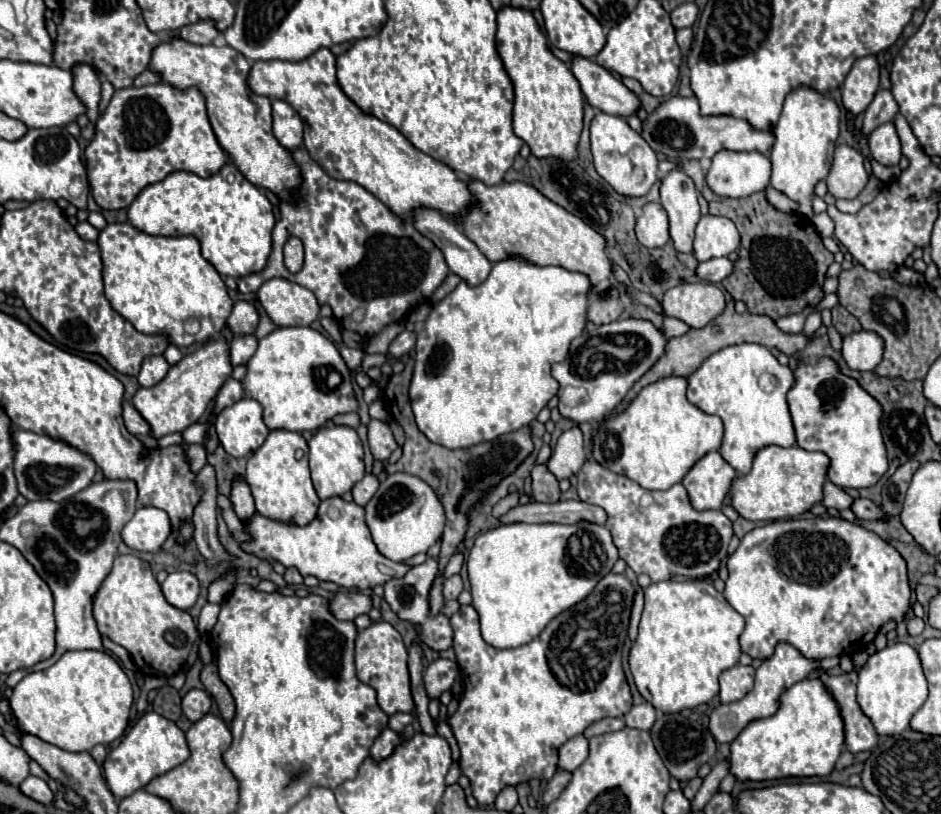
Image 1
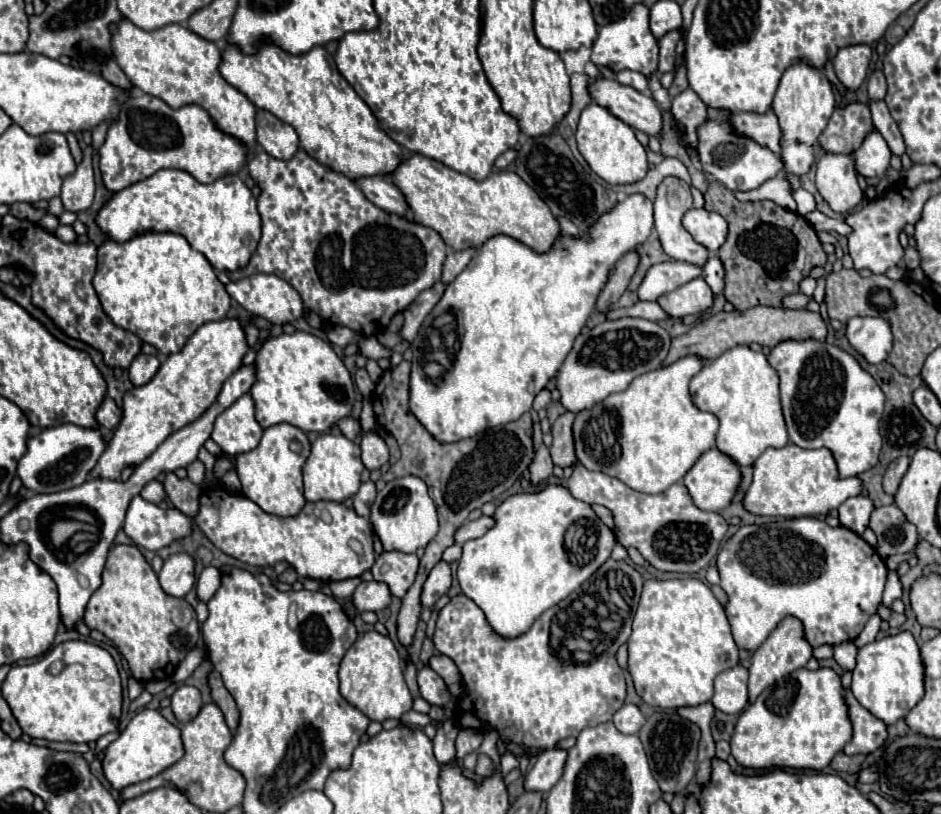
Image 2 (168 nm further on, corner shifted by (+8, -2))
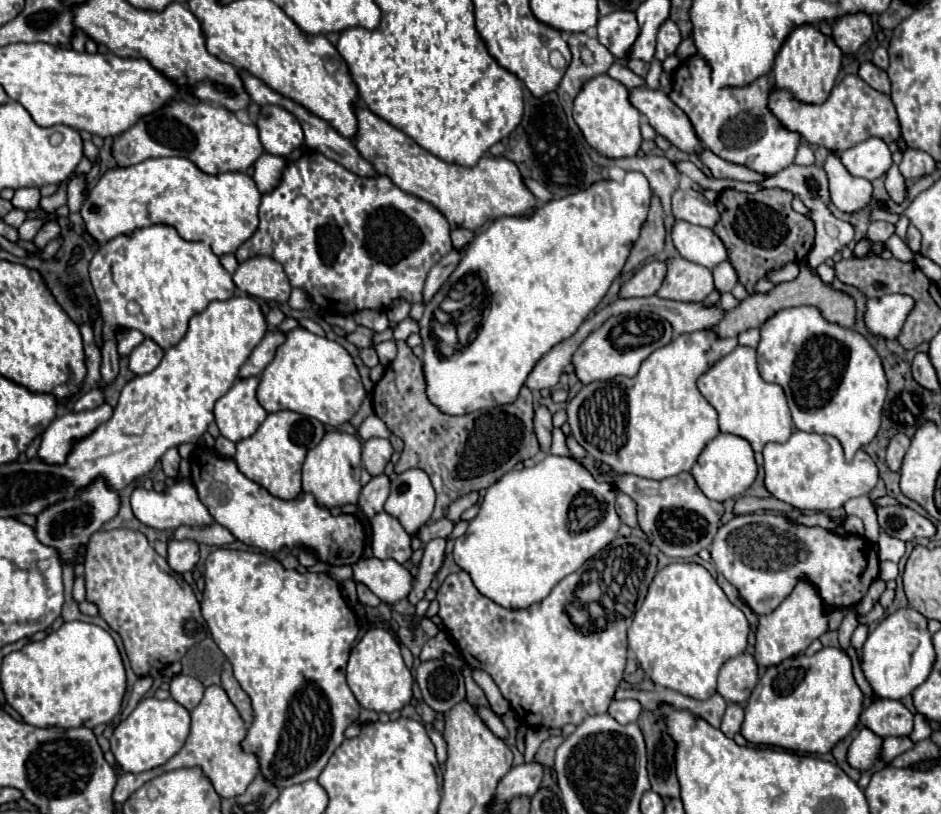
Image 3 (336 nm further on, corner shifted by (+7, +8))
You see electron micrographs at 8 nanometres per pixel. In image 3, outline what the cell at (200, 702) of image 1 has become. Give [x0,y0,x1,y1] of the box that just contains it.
[170,674,204,710]

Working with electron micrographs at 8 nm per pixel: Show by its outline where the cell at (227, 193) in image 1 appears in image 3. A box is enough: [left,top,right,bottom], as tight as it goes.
[80,158,260,256]

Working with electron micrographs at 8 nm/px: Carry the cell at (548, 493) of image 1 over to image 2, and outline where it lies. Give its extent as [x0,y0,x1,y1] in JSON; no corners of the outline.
[529,446,553,484]

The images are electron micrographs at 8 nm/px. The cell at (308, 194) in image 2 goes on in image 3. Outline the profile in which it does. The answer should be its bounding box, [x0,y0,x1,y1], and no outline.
[236,152,452,312]

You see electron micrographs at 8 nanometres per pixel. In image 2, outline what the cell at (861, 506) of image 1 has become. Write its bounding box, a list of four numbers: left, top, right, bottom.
[869,506,919,556]

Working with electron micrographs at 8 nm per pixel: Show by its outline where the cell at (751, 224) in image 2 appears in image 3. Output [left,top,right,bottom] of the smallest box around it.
[712,188,814,294]

